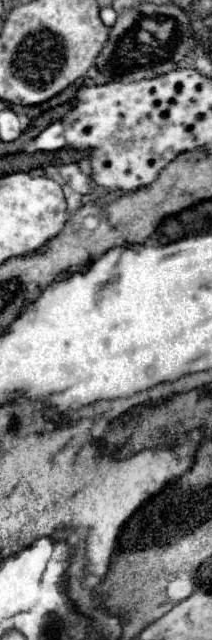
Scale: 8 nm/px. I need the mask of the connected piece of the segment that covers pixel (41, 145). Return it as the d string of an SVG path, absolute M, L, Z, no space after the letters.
M56 119L52 121L36 139L34 139L36 149L40 151L58 151L62 147L66 147L66 139L62 133L62 121Z

